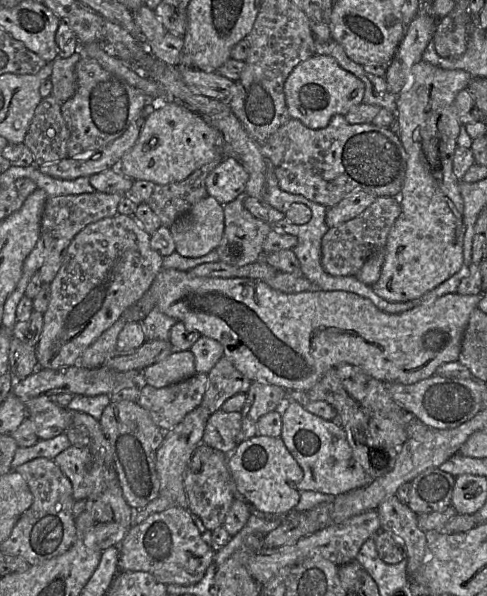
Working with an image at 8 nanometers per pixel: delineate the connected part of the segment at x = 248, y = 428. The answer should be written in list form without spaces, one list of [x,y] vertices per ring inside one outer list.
[[[253,382],[246,393],[247,399],[242,409],[242,428],[239,443],[257,435],[257,423],[265,414],[277,410],[287,398],[288,391],[277,385]]]

